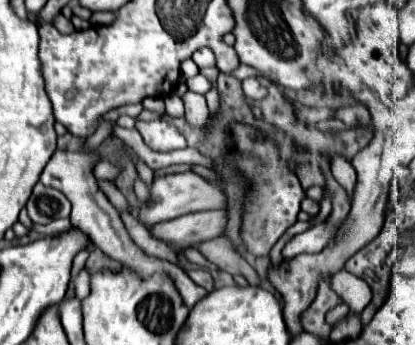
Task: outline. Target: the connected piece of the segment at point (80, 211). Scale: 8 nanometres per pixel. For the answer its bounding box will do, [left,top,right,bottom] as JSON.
[40,150,206,308]

